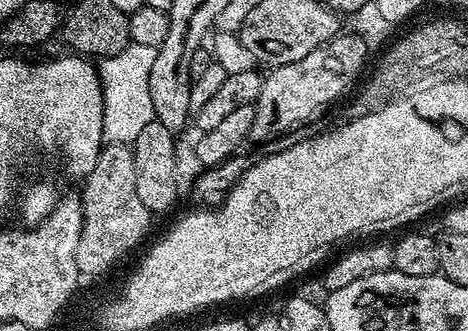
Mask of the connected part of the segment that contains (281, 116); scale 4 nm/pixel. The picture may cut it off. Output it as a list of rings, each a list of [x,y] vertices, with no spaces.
[[[338,34],[328,44],[310,50],[306,58],[298,62],[277,64],[262,82],[262,94],[258,94],[254,110],[254,126],[250,126],[248,140],[264,140],[267,136],[280,136],[299,124],[316,120],[356,79],[368,60],[368,44],[360,36]]]

